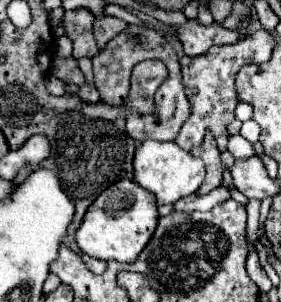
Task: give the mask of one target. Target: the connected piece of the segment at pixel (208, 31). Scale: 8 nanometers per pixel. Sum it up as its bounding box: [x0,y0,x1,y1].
[174,20,240,56]

